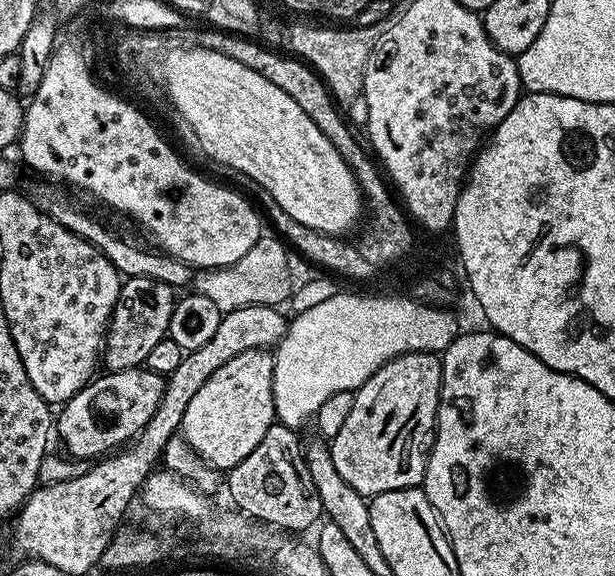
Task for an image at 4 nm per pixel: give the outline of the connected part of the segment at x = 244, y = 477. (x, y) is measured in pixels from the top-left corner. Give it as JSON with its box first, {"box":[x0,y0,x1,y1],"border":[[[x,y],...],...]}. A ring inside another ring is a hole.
{"box":[225,425,324,531],"border":[[[271,425],[269,431],[265,431],[265,439],[261,439],[261,443],[257,443],[257,447],[253,447],[253,451],[249,451],[249,455],[245,455],[245,459],[241,459],[225,477],[225,493],[227,489],[235,504],[232,506],[264,526],[276,525],[279,531],[307,529],[324,516],[317,487],[313,487],[313,475],[309,475],[304,446],[299,446],[295,433],[298,432],[290,425]]]}

